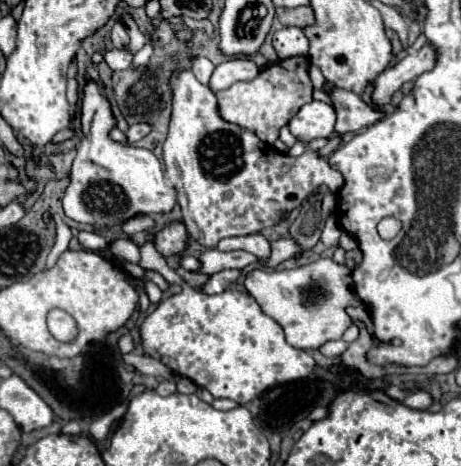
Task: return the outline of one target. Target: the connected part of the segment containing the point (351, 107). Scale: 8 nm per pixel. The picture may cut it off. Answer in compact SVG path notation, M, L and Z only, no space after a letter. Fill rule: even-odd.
M325 81L323 91L333 101L333 107L337 111L335 131L341 133L341 135L347 133L347 131L359 131L367 125L373 125L381 117L381 113L377 109L363 103L353 91L345 91L345 89L333 85L331 81Z

